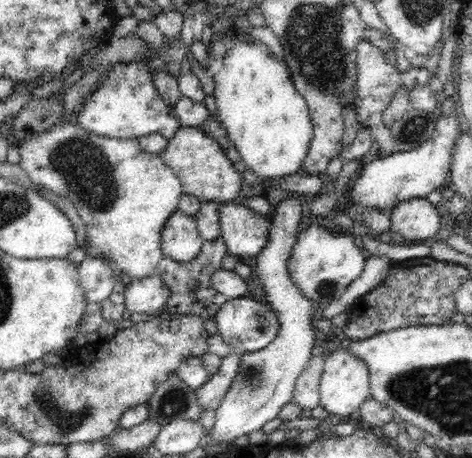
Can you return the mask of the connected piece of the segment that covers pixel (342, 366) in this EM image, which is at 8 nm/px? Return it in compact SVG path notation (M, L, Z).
M334 348L325 355L325 367L319 382L320 406L328 413L339 415L344 419L354 418L358 408L370 397L369 370L366 363L354 358L347 348Z

